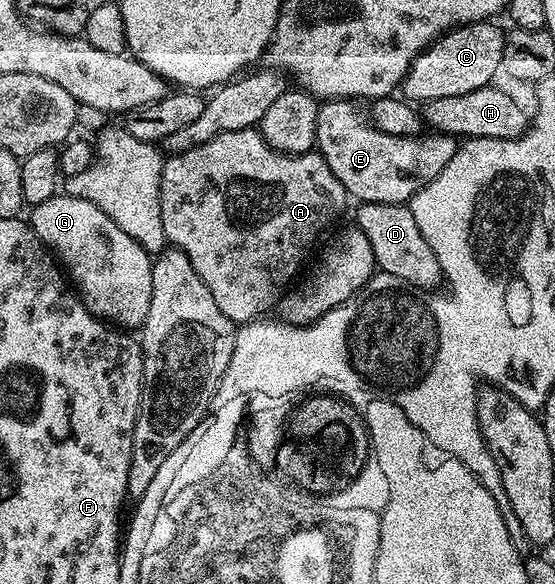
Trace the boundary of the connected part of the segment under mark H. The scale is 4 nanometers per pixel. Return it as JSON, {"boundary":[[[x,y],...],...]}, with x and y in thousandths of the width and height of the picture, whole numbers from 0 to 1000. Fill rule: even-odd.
{"boundary":[[[883,144],[841,163],[809,163],[805,170],[762,175],[762,212],[773,223],[805,228],[823,238],[926,238],[941,233],[955,212],[953,195],[944,195],[942,183],[912,154],[894,151],[892,144]]]}

